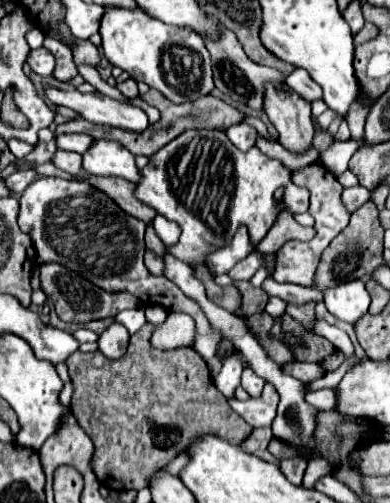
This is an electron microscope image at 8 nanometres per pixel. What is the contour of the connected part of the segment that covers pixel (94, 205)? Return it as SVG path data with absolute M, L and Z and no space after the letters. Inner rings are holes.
M41 176L19 196L17 220L21 230L31 236L41 262L63 264L103 290L131 292L141 300L141 304L157 304L167 310L191 314L197 328L195 350L203 356L203 360L215 356L221 332L209 326L201 306L193 304L193 300L189 300L171 280L165 276L153 276L145 268L145 222L125 214L109 196L85 182Z

